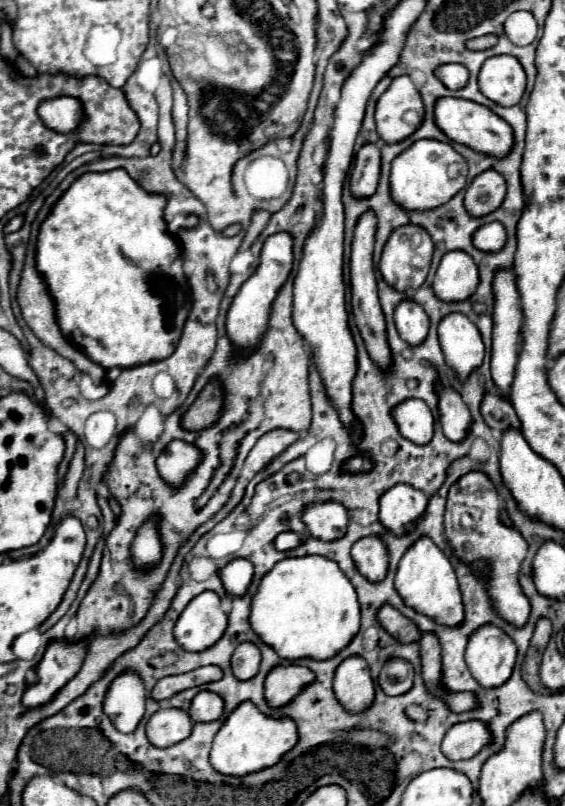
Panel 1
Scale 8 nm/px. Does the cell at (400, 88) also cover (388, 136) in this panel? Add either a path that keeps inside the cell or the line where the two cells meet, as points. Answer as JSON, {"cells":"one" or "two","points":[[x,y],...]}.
{"cells":"one","points":[[392,111]]}

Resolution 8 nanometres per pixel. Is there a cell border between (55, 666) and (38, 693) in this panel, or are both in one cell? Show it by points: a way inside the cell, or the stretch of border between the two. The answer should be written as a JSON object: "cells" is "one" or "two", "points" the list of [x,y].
{"cells":"one","points":[[50,690]]}

